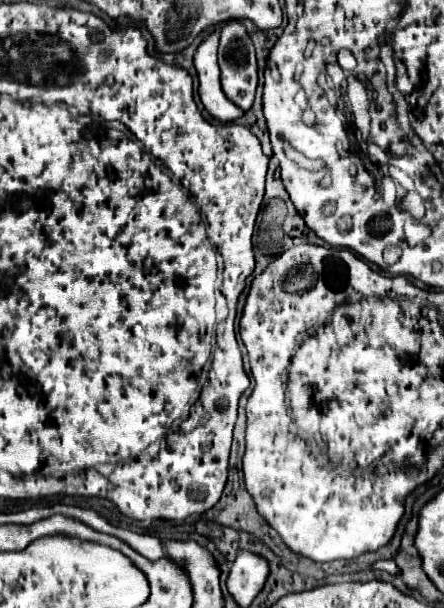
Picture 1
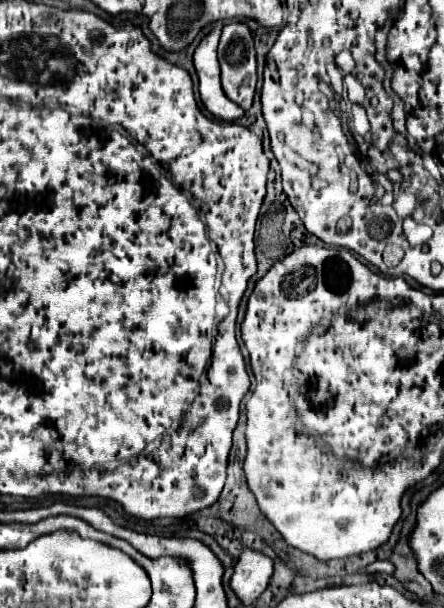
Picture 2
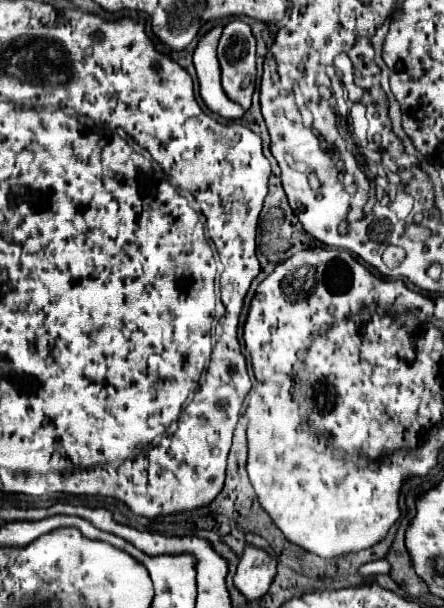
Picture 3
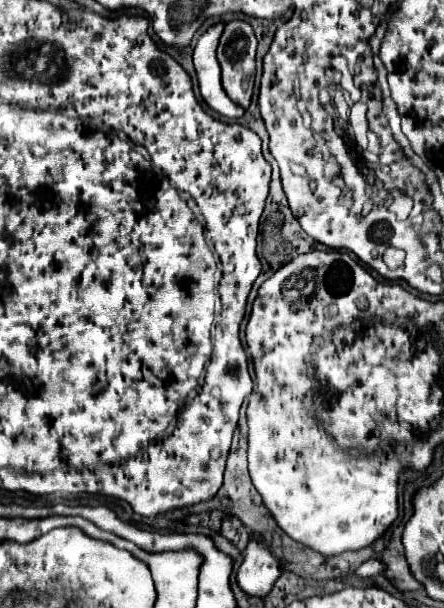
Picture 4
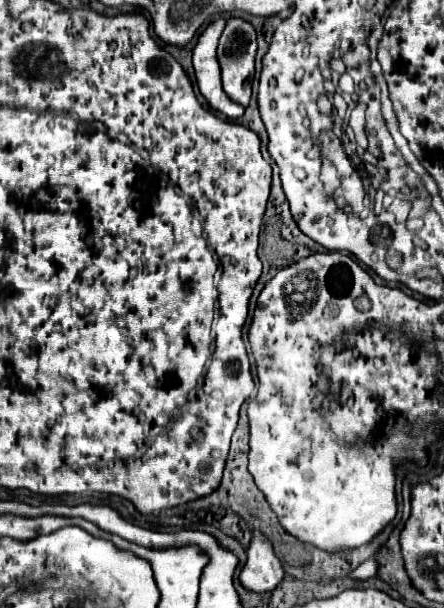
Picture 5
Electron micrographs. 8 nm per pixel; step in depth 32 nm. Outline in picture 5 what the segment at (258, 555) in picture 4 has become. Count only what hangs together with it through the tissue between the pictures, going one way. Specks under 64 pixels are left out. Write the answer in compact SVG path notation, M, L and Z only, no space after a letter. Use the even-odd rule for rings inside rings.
M254 532L248 546L248 562L240 572L240 582L248 590L266 592L274 590L284 580L284 566L274 554L272 542L262 534Z

